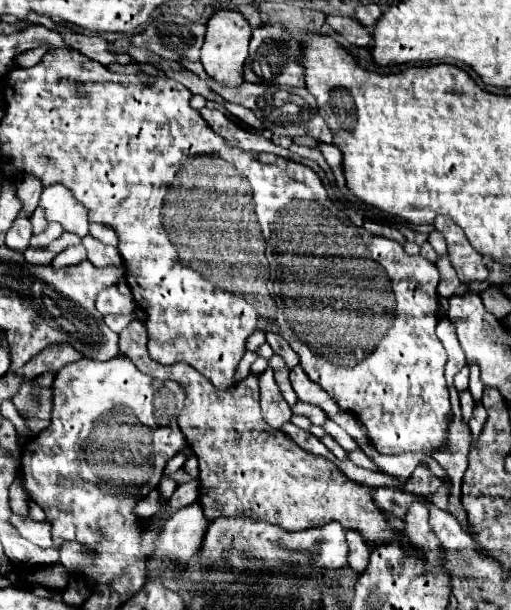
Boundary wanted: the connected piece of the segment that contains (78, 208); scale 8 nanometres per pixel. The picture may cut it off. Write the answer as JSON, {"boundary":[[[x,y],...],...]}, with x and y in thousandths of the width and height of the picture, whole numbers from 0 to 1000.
{"boundary":[[[88,305],[76,325],[76,338],[88,344],[88,357],[96,364],[115,364],[127,380],[143,380],[159,390],[174,384],[170,344],[143,325],[143,318],[127,305]]]}

